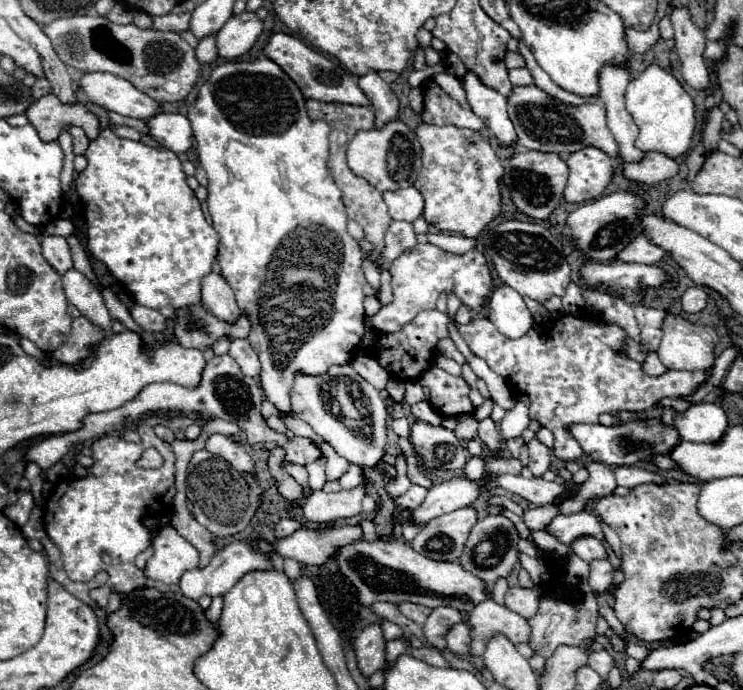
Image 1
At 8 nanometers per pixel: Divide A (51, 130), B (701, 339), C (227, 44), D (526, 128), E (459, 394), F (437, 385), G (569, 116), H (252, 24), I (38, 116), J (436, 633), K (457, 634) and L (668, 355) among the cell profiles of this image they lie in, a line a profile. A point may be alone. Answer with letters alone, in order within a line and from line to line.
A I
B L
C H
D G
E F
J
K

